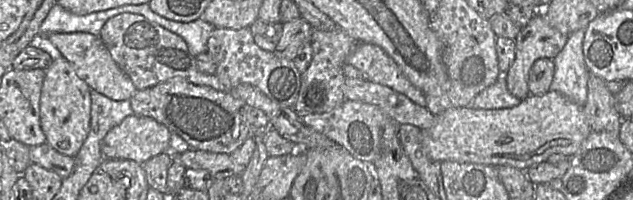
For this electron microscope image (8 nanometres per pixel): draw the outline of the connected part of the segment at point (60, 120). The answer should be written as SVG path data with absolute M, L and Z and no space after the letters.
M64 57L47 68L40 99L40 123L46 143L60 154L76 157L85 142L91 122L91 88Z

